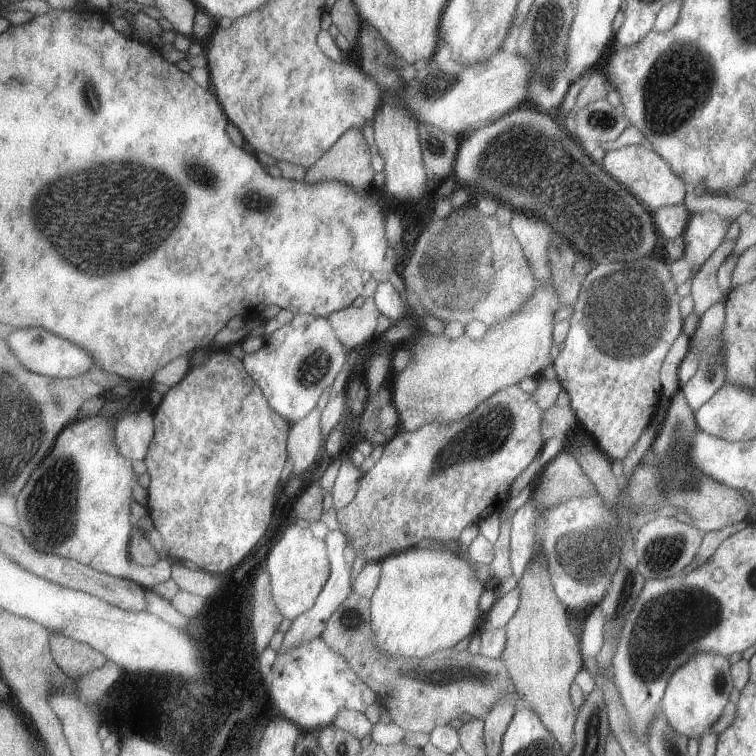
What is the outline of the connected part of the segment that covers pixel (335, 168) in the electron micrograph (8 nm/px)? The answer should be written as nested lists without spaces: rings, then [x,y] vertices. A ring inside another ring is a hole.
[[[352,128],[338,141],[338,144],[322,158],[314,166],[309,168],[307,181],[310,184],[318,184],[318,182],[328,182],[328,180],[338,180],[340,182],[348,182],[350,186],[354,186],[360,193],[371,191],[374,188],[374,178],[376,178],[376,169],[373,165],[374,147],[368,144],[363,130],[360,128]]]

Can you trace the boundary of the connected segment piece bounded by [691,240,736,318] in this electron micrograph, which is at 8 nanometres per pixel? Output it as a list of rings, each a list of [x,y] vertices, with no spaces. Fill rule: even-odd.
[[[724,240],[712,253],[712,256],[701,265],[697,274],[692,277],[691,296],[695,302],[696,316],[700,318],[707,308],[710,308],[722,298],[727,298],[727,293],[720,288],[717,282],[717,272],[724,260],[733,252],[736,246],[734,240]]]

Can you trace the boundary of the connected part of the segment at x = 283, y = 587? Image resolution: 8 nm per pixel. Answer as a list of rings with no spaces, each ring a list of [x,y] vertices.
[[[292,524],[281,540],[268,554],[268,570],[272,574],[276,602],[285,617],[295,621],[301,614],[312,610],[319,601],[332,576],[331,550],[326,540],[316,536],[310,528]]]

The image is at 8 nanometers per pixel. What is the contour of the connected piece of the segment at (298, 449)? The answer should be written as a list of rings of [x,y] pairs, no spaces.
[[[316,409],[308,418],[293,425],[292,436],[289,440],[289,458],[293,462],[292,476],[301,479],[304,472],[308,472],[318,462],[318,456],[325,456],[326,443],[324,442],[322,418],[322,410]]]

